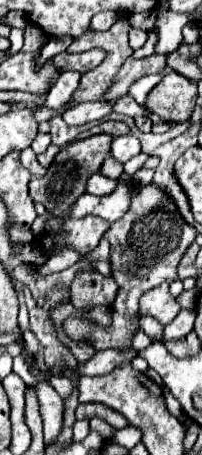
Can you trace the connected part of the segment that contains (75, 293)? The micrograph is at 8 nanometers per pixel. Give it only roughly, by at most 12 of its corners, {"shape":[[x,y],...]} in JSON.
{"shape":[[79,271],[71,303],[85,311],[111,305],[117,283],[97,271]]}

